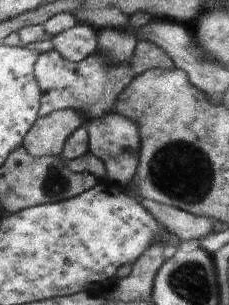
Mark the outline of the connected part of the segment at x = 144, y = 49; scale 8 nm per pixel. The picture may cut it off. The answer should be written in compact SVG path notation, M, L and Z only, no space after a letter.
M151 39L140 40L131 64L130 72L133 77L141 76L154 68L177 68L174 57L172 57L161 45Z

